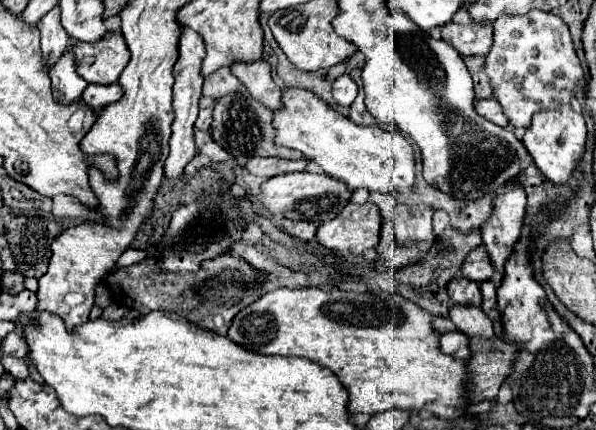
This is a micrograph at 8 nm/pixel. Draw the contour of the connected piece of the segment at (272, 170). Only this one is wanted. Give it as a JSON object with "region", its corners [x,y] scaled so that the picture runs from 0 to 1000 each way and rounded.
{"region":[[[421,365],[411,393],[421,407],[431,407],[438,416],[451,416],[471,402],[495,402],[512,398],[518,370],[475,370],[475,365]]]}

